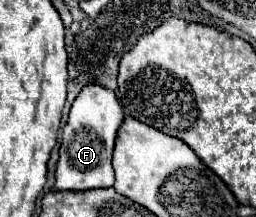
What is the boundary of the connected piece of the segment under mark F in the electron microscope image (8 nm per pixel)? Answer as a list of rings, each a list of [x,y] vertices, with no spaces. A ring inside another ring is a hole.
[[[90,82],[72,102],[68,122],[62,130],[60,158],[56,164],[56,190],[92,190],[114,184],[112,150],[118,130],[124,122],[124,110],[114,90],[106,90],[98,82]]]

